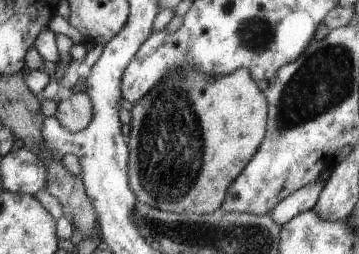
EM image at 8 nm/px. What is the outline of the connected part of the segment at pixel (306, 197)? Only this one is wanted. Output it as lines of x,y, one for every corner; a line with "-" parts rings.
316,181
303,186
296,193
289,194
269,213
269,217
282,226
300,213
313,210
324,185
325,182

